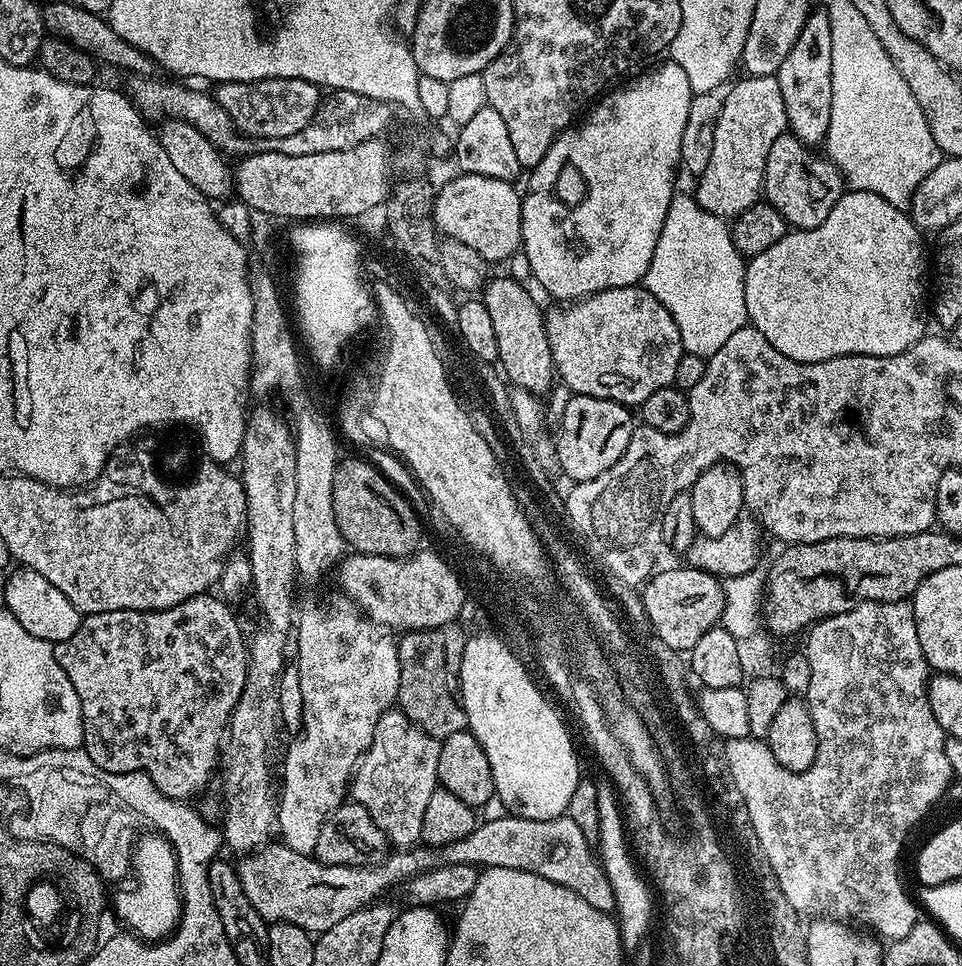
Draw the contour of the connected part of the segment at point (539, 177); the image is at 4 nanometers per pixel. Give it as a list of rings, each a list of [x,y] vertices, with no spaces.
[[[665,62],[649,72],[641,74],[637,80],[629,79],[625,88],[617,92],[609,91],[595,101],[588,120],[581,119],[575,126],[569,126],[557,136],[556,140],[546,150],[542,162],[527,173],[528,193],[523,193],[520,209],[522,210],[522,250],[530,260],[532,280],[540,283],[556,302],[575,302],[583,297],[601,292],[607,288],[627,288],[641,283],[650,266],[650,258],[654,254],[654,246],[658,246],[658,238],[662,234],[662,226],[666,222],[666,214],[670,210],[670,202],[674,195],[672,183],[676,180],[680,151],[682,150],[682,129],[686,127],[686,117],[690,114],[690,102],[694,95],[690,80],[682,71],[682,66]]]

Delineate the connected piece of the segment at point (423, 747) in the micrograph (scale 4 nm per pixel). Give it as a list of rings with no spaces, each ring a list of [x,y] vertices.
[[[389,710],[382,714],[374,738],[352,774],[350,796],[378,822],[393,845],[412,846],[420,840],[426,802],[438,787],[439,753],[440,741],[423,732],[405,712]]]

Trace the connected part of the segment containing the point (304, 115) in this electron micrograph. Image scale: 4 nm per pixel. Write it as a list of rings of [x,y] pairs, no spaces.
[[[266,78],[245,84],[225,80],[217,83],[215,88],[216,105],[227,114],[231,127],[256,140],[282,142],[287,136],[298,134],[314,118],[322,99],[320,85],[302,78]]]

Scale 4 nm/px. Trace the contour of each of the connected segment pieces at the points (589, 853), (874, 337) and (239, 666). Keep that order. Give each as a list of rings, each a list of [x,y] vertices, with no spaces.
[[[501,814],[497,820],[477,823],[476,829],[466,838],[450,842],[444,848],[416,846],[411,850],[396,850],[381,864],[373,864],[370,868],[324,864],[315,855],[298,854],[298,850],[290,850],[282,842],[269,843],[255,852],[247,853],[241,860],[244,861],[239,861],[238,871],[242,890],[246,890],[246,898],[250,898],[254,910],[258,910],[266,921],[277,924],[290,922],[309,934],[319,934],[330,930],[330,926],[338,926],[338,922],[342,922],[342,918],[351,912],[366,908],[383,897],[380,895],[387,888],[395,884],[396,887],[403,885],[411,876],[441,868],[443,864],[526,870],[574,890],[596,910],[609,914],[616,911],[614,891],[604,873],[600,857],[586,834],[578,830],[578,822],[571,820],[567,814],[545,820]]]
[[[848,190],[841,195],[839,202],[826,214],[826,222],[817,228],[789,231],[770,250],[762,250],[762,254],[751,257],[744,269],[744,289],[746,290],[746,310],[751,327],[757,328],[786,358],[796,360],[799,364],[822,362],[835,356],[893,356],[902,354],[910,346],[914,346],[926,335],[924,328],[924,240],[921,229],[916,227],[911,215],[905,209],[895,208],[886,198],[878,198],[878,194]]]
[[[205,594],[190,598],[178,606],[161,612],[139,612],[138,610],[93,612],[81,619],[78,630],[74,630],[70,638],[60,640],[54,645],[58,666],[66,670],[66,678],[70,678],[70,686],[74,686],[75,692],[78,693],[84,723],[82,751],[94,762],[94,766],[107,772],[145,772],[169,800],[191,801],[190,798],[195,792],[200,792],[207,786],[212,771],[215,768],[217,771],[218,757],[222,752],[222,741],[225,739],[226,729],[231,721],[232,712],[236,709],[238,698],[248,681],[249,647],[246,645],[246,634],[244,636],[240,630],[236,616],[231,610],[233,609],[219,595]]]

